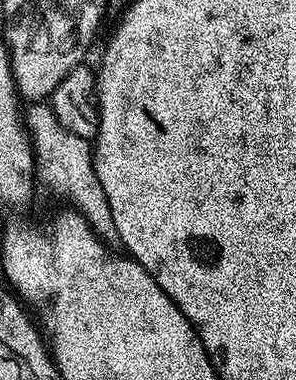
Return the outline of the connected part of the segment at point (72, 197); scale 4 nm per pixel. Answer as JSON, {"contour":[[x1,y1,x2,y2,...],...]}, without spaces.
{"contour":[[35,103,30,108,31,110,26,110,25,113,25,124,28,133,31,134,31,145,35,148,35,168,38,180,42,184,43,181,47,184,49,192,64,197,67,200,64,202,70,203,100,237,110,238,115,231,113,217,109,211,105,193,101,191,101,185,97,183,97,175,91,158,92,142,65,128,55,117,50,104]]}

